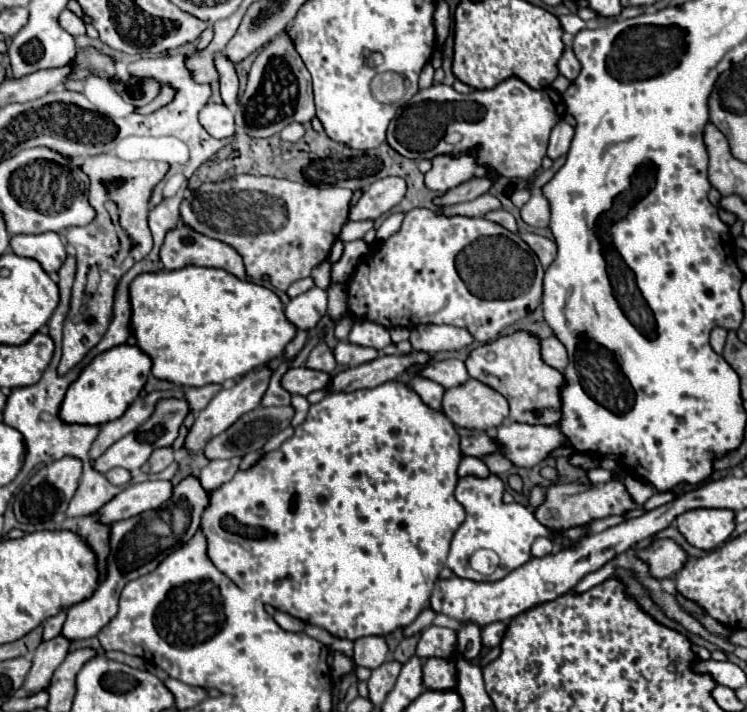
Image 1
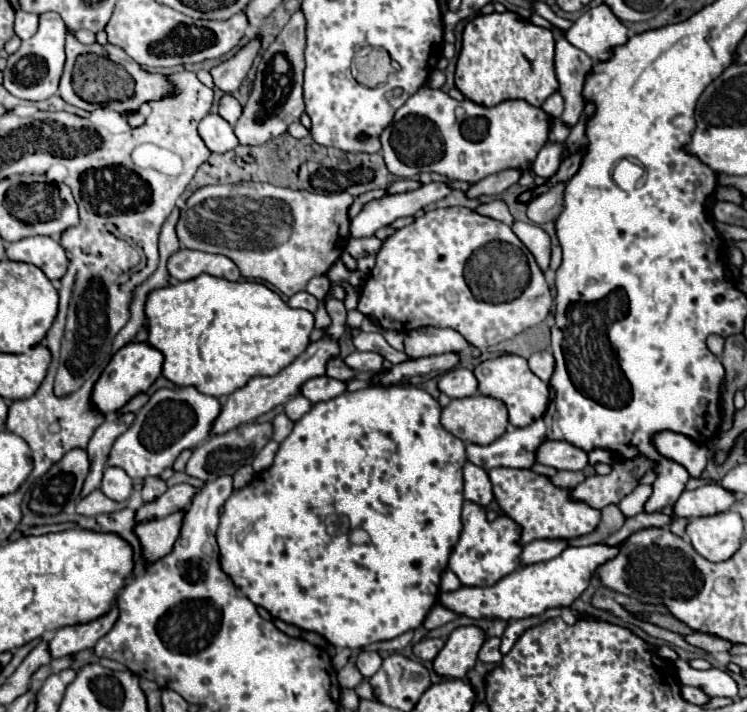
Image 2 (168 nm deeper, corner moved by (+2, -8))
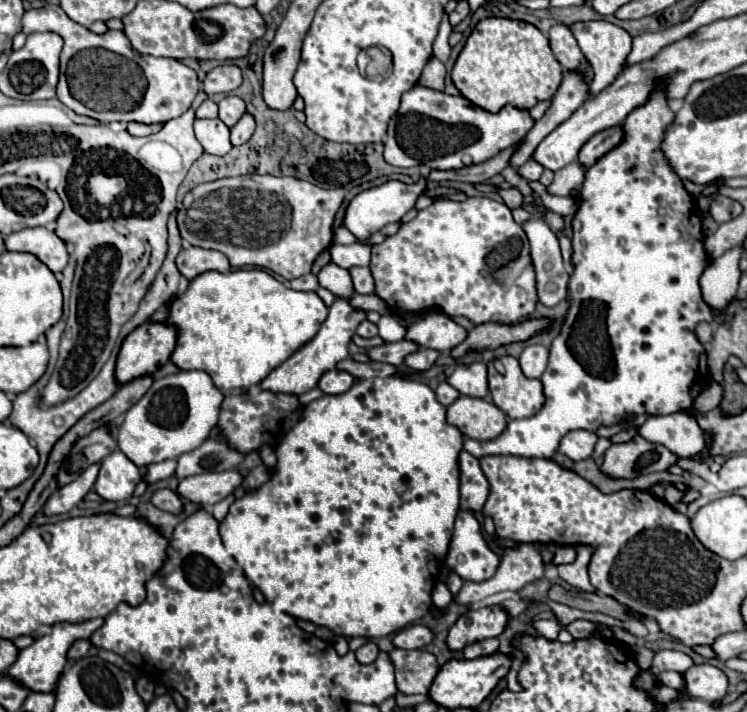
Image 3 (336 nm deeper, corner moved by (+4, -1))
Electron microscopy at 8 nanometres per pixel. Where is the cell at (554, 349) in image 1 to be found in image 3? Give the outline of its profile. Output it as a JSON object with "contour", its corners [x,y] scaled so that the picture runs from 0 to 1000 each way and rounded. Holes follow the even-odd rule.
{"contour":[[[705,485],[695,501],[695,513],[697,521],[703,524],[703,529],[714,529],[722,532],[732,515],[732,501],[735,501],[735,490],[727,485]]]}

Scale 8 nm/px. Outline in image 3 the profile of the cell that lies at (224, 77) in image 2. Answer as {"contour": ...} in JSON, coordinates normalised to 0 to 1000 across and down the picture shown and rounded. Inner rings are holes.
{"contour":[[[293,91],[277,103],[269,119],[277,133],[309,131],[323,119],[323,100],[315,91]]]}

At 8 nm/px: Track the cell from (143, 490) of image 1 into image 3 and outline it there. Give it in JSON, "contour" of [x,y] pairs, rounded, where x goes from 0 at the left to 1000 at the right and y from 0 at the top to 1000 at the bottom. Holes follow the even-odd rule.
{"contour":[[[315,659],[296,662],[296,664],[269,664],[269,667],[242,673],[237,692],[258,706],[282,712],[299,704],[304,695],[309,695],[323,678],[325,670]]]}

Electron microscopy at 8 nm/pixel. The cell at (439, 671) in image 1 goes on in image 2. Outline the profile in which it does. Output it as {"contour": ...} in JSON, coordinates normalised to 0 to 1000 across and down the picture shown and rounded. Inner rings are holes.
{"contour":[[[617,879],[604,888],[593,913],[580,927],[580,941],[593,952],[622,952],[636,935],[639,916],[649,899],[647,885],[639,879]]]}

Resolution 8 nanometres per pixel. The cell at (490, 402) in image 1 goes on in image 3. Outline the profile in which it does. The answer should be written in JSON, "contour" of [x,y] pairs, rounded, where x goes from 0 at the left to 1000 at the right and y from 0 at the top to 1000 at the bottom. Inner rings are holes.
{"contour":[[[622,555],[598,572],[598,591],[636,619],[657,619],[679,600],[679,583],[665,569],[655,560]]]}

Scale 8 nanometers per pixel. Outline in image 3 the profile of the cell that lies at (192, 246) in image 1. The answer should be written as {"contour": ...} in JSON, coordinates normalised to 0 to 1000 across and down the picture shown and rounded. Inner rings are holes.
{"contour":[[[245,347],[237,361],[237,375],[245,389],[261,392],[274,381],[307,381],[309,372],[296,353],[277,353],[269,347]]]}

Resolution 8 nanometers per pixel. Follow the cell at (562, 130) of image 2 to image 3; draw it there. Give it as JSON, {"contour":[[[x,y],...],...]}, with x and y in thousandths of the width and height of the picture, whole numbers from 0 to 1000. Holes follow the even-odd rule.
{"contour":[[[772,100],[754,103],[754,114],[751,114],[743,136],[738,139],[738,150],[714,176],[714,181],[705,187],[703,198],[687,215],[687,221],[684,221],[687,235],[700,232],[711,221],[716,206],[724,201],[724,195],[730,190],[735,190],[746,176],[751,176],[756,167],[762,167],[772,150],[778,150],[778,145],[786,139],[786,125],[788,125],[788,119],[786,119],[786,111],[780,103],[772,103]]]}

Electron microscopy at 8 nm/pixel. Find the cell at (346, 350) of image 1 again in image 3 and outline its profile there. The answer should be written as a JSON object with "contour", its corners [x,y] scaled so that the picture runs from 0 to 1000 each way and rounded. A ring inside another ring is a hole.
{"contour":[[[537,476],[531,482],[515,482],[510,487],[499,487],[494,490],[494,501],[499,507],[513,507],[513,510],[523,510],[523,513],[539,513],[542,501],[561,493],[564,487],[556,479],[548,476]]]}

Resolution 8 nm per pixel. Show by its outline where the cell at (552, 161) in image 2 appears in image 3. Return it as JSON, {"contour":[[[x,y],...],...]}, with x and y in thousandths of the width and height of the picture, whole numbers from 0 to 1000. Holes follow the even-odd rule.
{"contour":[[[708,223],[703,232],[692,235],[689,240],[692,240],[700,251],[705,251],[705,254],[722,254],[722,249],[724,249],[724,243],[727,243],[727,235],[724,235],[722,229],[716,229],[714,223]]]}

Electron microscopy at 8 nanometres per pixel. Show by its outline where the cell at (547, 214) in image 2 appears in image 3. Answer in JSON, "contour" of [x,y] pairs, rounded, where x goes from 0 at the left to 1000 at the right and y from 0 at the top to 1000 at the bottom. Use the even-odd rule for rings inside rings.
{"contour":[[[767,226],[759,235],[743,240],[740,257],[732,263],[735,271],[740,271],[740,274],[762,274],[767,265],[772,265],[772,263],[780,260],[783,240],[786,237],[775,226]]]}

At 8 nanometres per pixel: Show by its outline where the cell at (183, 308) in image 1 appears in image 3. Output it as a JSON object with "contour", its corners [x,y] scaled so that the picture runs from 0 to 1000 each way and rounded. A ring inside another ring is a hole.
{"contour":[[[317,378],[304,383],[277,381],[261,389],[253,406],[229,423],[229,442],[224,451],[240,462],[240,479],[229,507],[245,521],[269,518],[280,524],[296,549],[333,546],[347,541],[384,501],[416,479],[438,448],[438,437],[438,428],[424,412],[387,406],[352,378]]]}

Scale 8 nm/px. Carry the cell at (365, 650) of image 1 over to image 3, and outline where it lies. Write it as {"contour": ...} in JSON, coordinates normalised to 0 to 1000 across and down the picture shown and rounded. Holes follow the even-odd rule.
{"contour":[[[494,900],[494,903],[489,903],[489,906],[483,906],[478,914],[475,914],[475,920],[478,920],[478,928],[481,931],[499,931],[502,926],[505,926],[505,920],[507,920],[507,912],[505,912],[505,906],[499,903],[499,900]]]}

